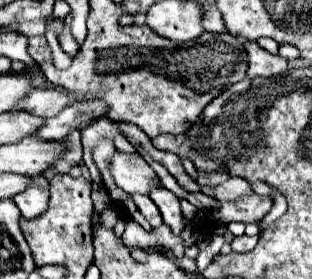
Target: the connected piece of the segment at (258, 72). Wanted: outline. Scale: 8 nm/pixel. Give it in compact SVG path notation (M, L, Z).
M247 42L245 50L249 50L249 70L247 76L255 78L273 78L273 76L281 76L289 70L289 64L285 58L281 56L271 56L269 52L261 50L255 42Z

